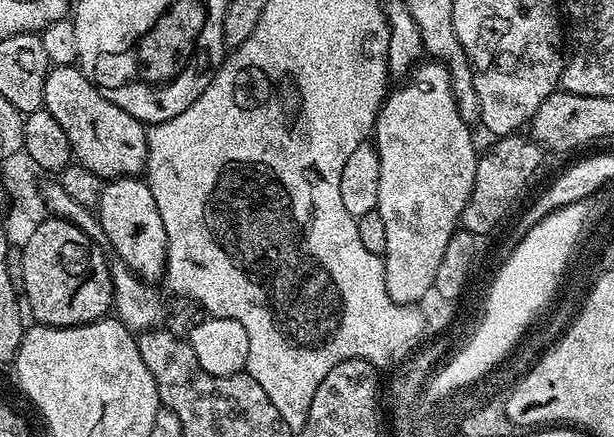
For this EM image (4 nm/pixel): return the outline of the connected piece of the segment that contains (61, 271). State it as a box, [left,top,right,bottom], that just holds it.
[20,218,113,328]

